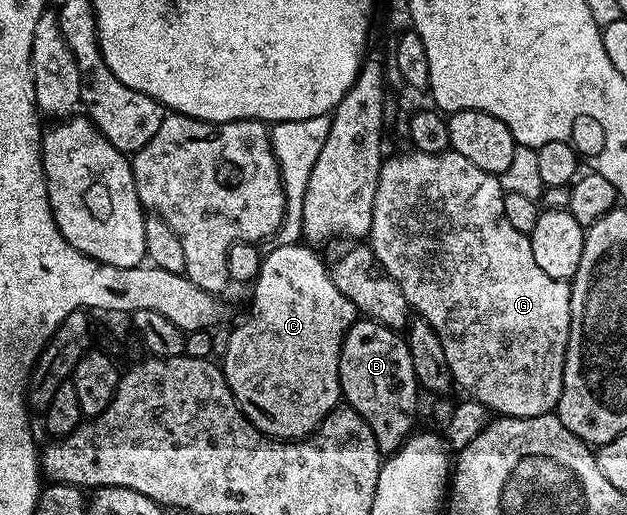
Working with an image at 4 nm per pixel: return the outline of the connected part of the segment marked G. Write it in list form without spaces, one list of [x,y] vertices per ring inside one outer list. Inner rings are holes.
[[[454,151],[446,153],[399,153],[396,157],[388,156],[383,162],[377,179],[377,195],[373,203],[373,223],[369,234],[369,244],[375,257],[381,263],[383,271],[399,284],[405,291],[405,299],[418,316],[424,317],[433,327],[433,331],[441,339],[441,347],[445,351],[445,359],[449,363],[454,384],[468,389],[470,396],[486,405],[492,414],[505,417],[536,417],[542,413],[550,413],[558,406],[559,396],[563,390],[563,364],[569,343],[569,323],[571,312],[571,286],[566,281],[553,279],[553,275],[545,275],[541,267],[537,267],[537,259],[533,259],[533,247],[528,234],[517,231],[509,219],[505,219],[503,206],[503,185],[494,173],[481,171],[481,167],[469,163],[465,155],[457,155]]]

